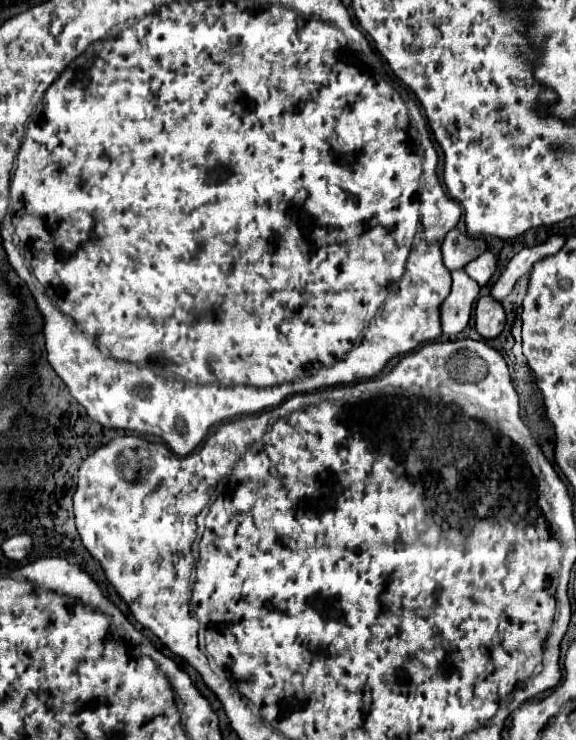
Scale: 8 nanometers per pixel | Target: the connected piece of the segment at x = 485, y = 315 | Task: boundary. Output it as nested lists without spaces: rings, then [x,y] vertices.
[[[483,296],[475,308],[475,328],[485,338],[497,338],[505,328],[505,310],[501,302],[493,300],[491,296]]]

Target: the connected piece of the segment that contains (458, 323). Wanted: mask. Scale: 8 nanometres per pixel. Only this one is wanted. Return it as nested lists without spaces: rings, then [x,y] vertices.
[[[455,270],[451,272],[451,276],[453,276],[451,294],[443,300],[439,308],[443,336],[455,336],[467,326],[473,310],[473,302],[479,296],[477,282],[471,280],[465,274],[465,270]]]

